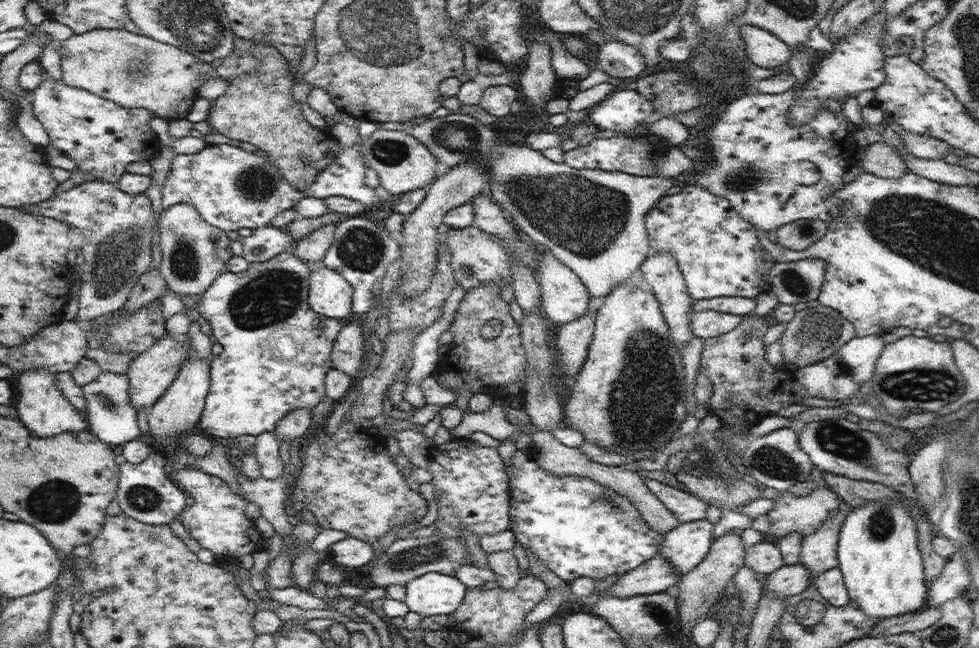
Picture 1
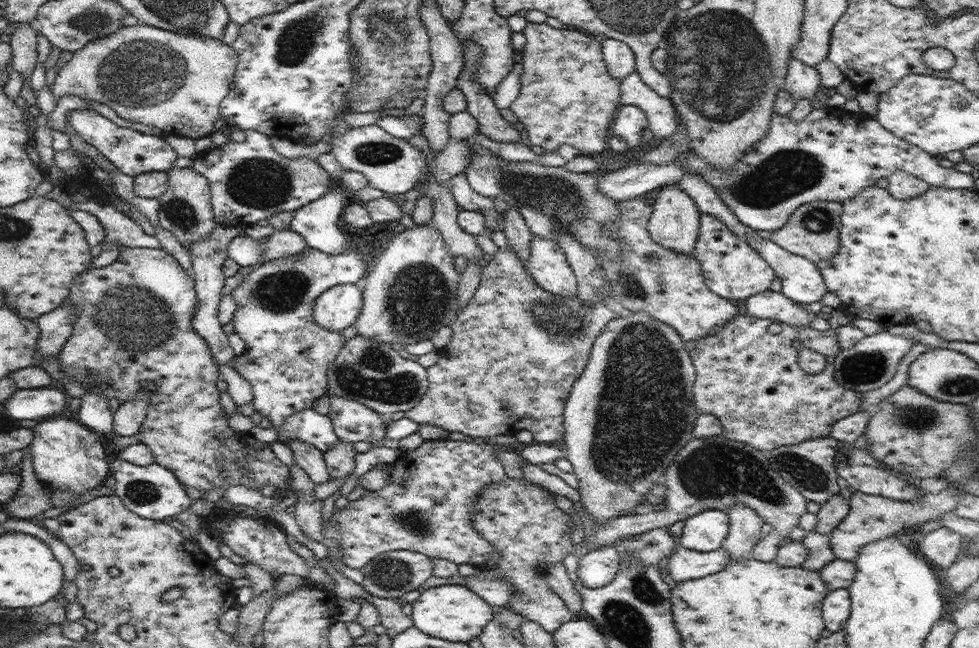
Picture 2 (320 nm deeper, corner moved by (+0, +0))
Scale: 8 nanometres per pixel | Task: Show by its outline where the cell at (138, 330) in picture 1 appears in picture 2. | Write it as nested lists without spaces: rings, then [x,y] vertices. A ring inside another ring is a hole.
[[[161,246],[158,248],[124,247],[119,251],[119,257],[112,264],[101,266],[100,268],[91,266],[86,272],[77,274],[70,285],[69,296],[66,301],[68,301],[68,299],[73,306],[77,306],[77,317],[72,325],[72,334],[69,336],[66,344],[64,344],[60,355],[57,356],[61,371],[67,378],[71,378],[71,380],[74,380],[74,382],[82,386],[83,390],[86,390],[86,392],[104,394],[109,399],[117,398],[121,403],[135,398],[139,390],[144,390],[144,382],[153,382],[156,385],[156,390],[150,391],[150,394],[147,396],[148,410],[146,418],[142,423],[139,436],[140,442],[146,444],[150,449],[154,463],[165,466],[172,474],[176,475],[176,478],[181,483],[192,486],[192,488],[199,488],[202,493],[211,488],[216,488],[217,486],[224,488],[226,491],[234,484],[245,484],[248,488],[254,488],[254,490],[258,491],[267,484],[273,486],[276,490],[282,488],[282,492],[290,490],[291,484],[288,482],[291,477],[290,469],[274,455],[270,443],[260,442],[252,435],[237,432],[230,427],[228,423],[230,415],[224,413],[220,405],[221,392],[218,391],[216,387],[216,382],[221,378],[220,366],[218,366],[217,362],[212,358],[208,343],[193,327],[193,318],[198,310],[195,280],[191,273],[185,271],[178,261],[172,257],[172,254],[169,254],[168,251]]]

